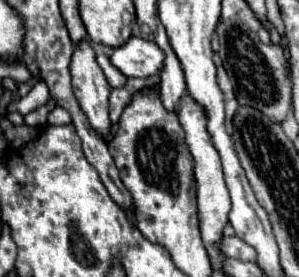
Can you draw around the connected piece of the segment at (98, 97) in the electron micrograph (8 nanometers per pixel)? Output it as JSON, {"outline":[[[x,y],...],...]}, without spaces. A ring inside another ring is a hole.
{"outline":[[[80,42],[72,56],[72,86],[74,96],[86,114],[94,132],[104,138],[112,130],[112,122],[108,118],[108,96],[110,84],[104,78],[102,68],[96,62],[94,50],[88,42]]]}

